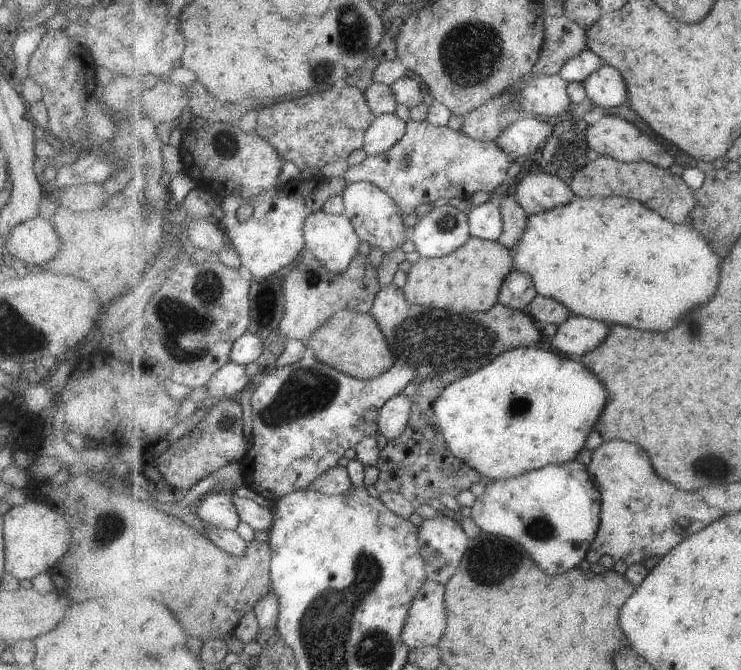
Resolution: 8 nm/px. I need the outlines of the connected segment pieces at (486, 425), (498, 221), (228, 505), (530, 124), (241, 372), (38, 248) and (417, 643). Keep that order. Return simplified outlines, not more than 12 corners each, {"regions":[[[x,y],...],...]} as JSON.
{"regions":[[[505,352],[435,400],[487,479],[574,461],[607,402],[578,359]],[[485,201],[467,216],[471,235],[500,240],[500,206]],[[212,492],[197,516],[223,530],[242,521],[234,495]],[[526,116],[496,142],[512,160],[537,152],[556,120]],[[231,361],[206,384],[210,402],[238,395],[249,381]],[[33,217],[9,230],[3,253],[34,269],[59,252],[51,223]],[[428,580],[401,635],[410,650],[439,644],[446,585]]]}

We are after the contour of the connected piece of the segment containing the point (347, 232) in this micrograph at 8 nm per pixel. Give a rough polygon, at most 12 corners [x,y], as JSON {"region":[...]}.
{"region":[[347,216],[307,219],[307,249],[343,274],[361,239]]}

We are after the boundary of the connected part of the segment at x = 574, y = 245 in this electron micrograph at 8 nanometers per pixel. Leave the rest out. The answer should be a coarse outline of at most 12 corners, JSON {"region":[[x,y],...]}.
{"region":[[621,196],[528,215],[514,268],[575,315],[671,330],[719,286],[688,222]]}

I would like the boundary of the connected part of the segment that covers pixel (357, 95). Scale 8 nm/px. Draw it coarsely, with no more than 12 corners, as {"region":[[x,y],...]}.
{"region":[[343,82],[264,105],[255,133],[305,172],[363,149],[376,117]]}

